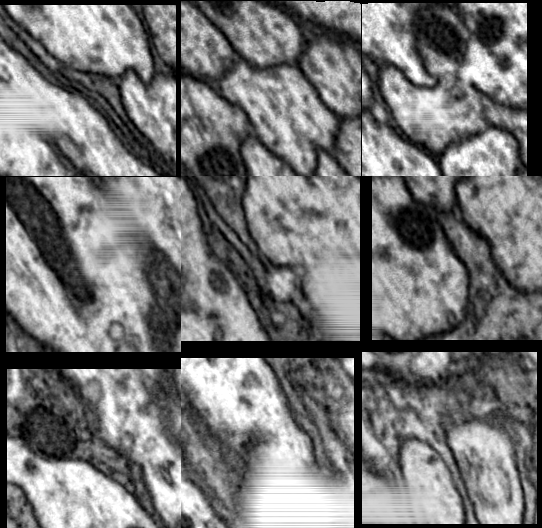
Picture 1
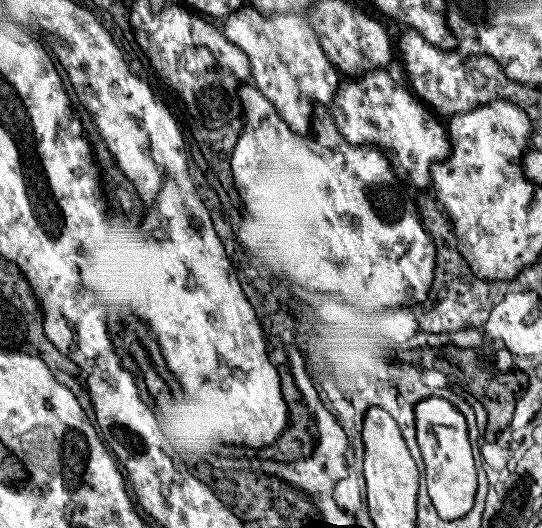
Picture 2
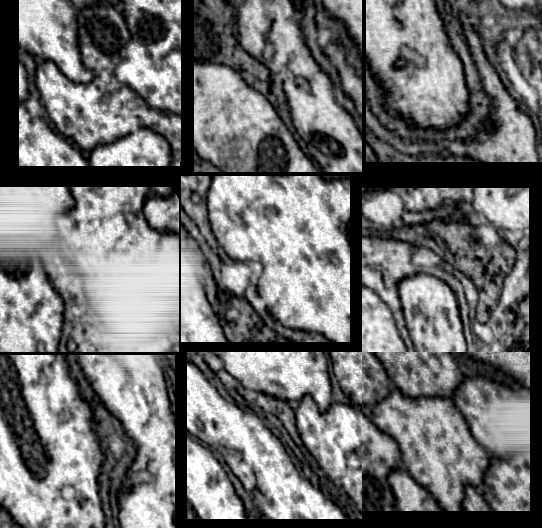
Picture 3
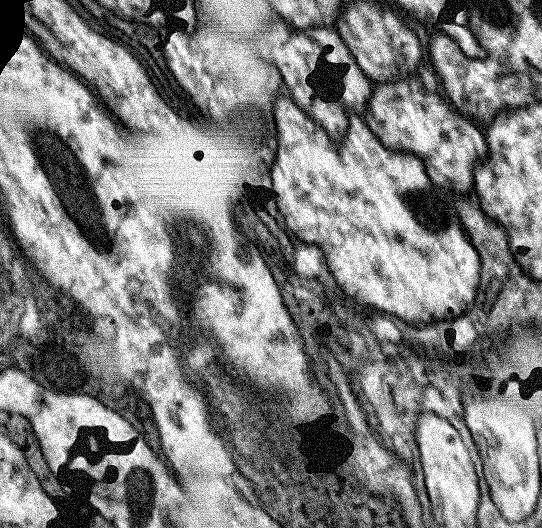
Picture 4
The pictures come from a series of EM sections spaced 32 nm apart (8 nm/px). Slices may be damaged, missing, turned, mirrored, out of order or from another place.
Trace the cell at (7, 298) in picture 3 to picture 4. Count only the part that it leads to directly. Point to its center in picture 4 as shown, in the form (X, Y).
(393, 242)

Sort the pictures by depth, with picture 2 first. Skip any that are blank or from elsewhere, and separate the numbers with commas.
2, 3, 1, 4

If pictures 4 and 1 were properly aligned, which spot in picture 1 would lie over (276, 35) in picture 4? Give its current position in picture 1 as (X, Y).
(238, 72)

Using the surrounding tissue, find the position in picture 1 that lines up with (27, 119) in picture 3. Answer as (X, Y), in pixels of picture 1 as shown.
(376, 129)

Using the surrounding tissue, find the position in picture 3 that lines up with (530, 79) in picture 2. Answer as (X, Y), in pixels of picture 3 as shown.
(170, 109)

